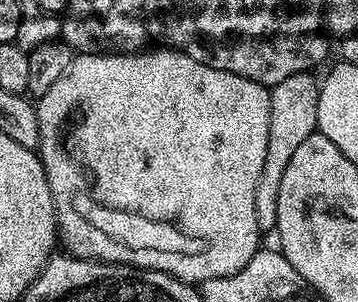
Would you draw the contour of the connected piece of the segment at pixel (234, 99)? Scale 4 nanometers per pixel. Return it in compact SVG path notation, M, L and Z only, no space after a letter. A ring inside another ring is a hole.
M145 49L139 53L76 53L73 54L66 73L62 73L62 77L58 77L58 81L54 81L54 85L50 85L50 89L46 89L46 93L39 96L35 109L38 117L38 129L40 130L38 154L44 166L44 172L48 178L50 193L54 201L58 235L62 240L63 246L65 243L68 246L65 248L71 254L79 255L82 259L95 259L101 263L127 263L130 267L142 267L145 271L166 271L169 275L174 276L175 279L182 279L185 283L199 285L205 283L207 279L233 275L234 272L240 271L251 261L256 251L261 250L262 243L260 243L260 238L262 238L262 232L258 225L258 217L254 217L254 189L258 189L258 177L262 173L262 161L266 161L266 137L270 129L269 88L262 86L260 83L250 81L246 77L238 77L234 73L226 73L222 69L210 69L210 65L202 65L198 61L194 61L194 57L171 49Z

